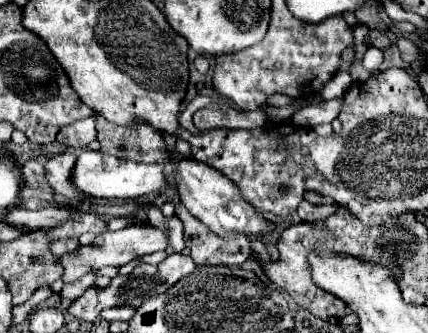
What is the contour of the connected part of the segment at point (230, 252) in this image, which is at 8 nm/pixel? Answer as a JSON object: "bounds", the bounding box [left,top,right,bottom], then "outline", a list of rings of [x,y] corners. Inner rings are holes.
{"bounds":[174,204,252,266],"outline":[[[176,204],[174,214],[184,224],[184,242],[198,266],[240,266],[250,258],[252,248],[244,234],[218,236],[202,226],[202,222],[198,222],[182,204]]]}

